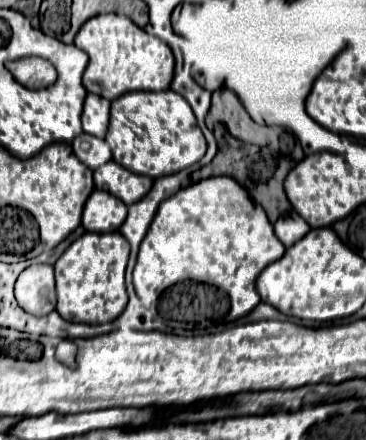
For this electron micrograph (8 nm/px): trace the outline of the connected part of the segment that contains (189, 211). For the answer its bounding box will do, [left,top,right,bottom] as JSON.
[134,177,286,335]

